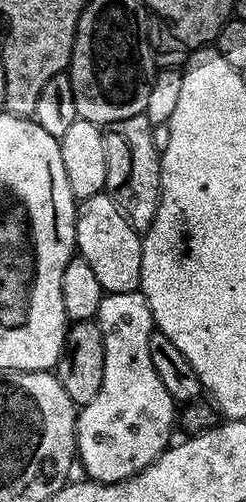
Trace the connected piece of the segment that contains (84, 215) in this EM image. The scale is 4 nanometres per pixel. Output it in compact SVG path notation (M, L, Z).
M105 192L85 198L77 206L74 222L74 239L77 252L92 267L100 287L106 293L135 291L142 283L142 237L120 215L116 203Z

